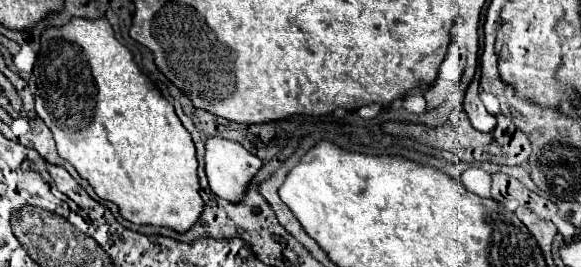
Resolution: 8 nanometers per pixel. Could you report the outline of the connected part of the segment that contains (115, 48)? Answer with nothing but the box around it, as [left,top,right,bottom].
[33,17,203,233]

